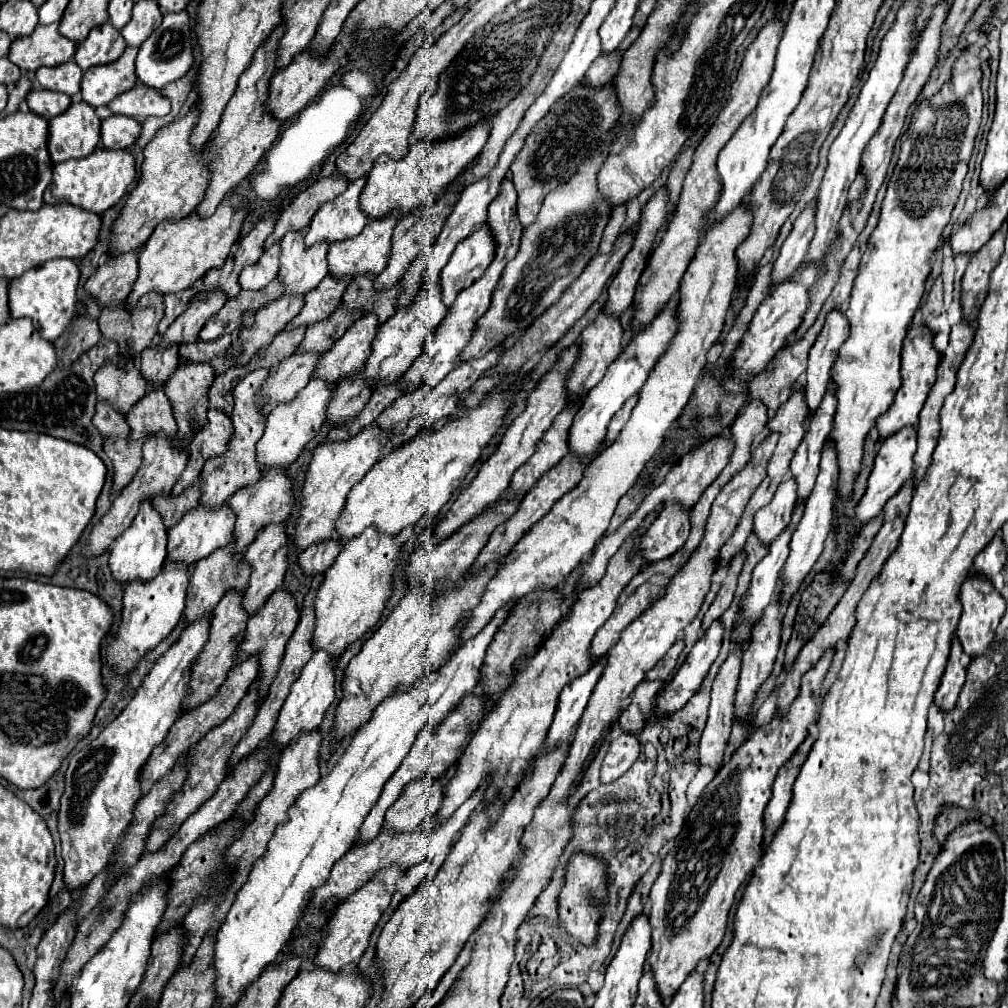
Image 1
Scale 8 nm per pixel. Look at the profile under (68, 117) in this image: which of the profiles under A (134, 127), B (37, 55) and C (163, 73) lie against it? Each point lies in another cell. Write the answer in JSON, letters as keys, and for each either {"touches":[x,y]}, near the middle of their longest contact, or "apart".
{"A":{"touches":[100,133]},"B":"apart","C":"apart"}

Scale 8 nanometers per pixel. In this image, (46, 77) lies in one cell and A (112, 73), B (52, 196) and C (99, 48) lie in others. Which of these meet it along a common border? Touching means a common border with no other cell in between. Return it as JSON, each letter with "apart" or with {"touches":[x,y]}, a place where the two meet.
{"A":{"touches":[80,81]},"B":"apart","C":{"touches":[79,66]}}

